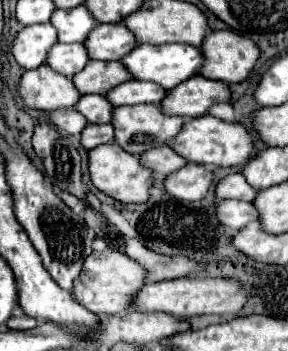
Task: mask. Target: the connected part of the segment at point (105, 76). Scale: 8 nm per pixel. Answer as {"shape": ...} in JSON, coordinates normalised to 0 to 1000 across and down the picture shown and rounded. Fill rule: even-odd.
{"shape":[[[309,174],[288,202],[253,214],[267,254],[295,265],[372,271],[392,248],[469,225],[420,174]]]}

